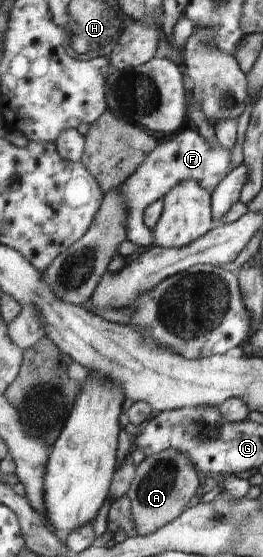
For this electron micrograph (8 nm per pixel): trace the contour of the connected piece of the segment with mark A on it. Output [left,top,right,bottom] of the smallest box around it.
[126,448,200,536]

